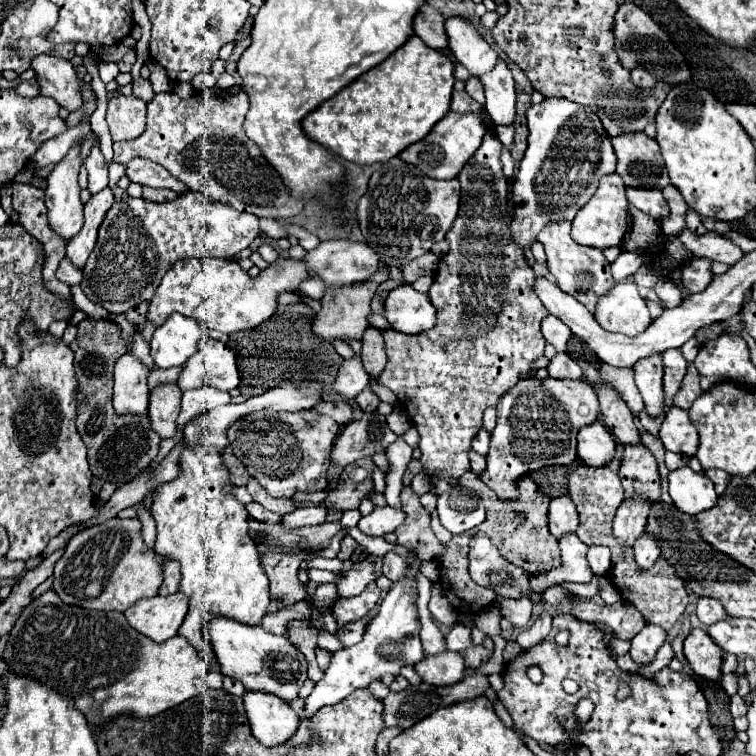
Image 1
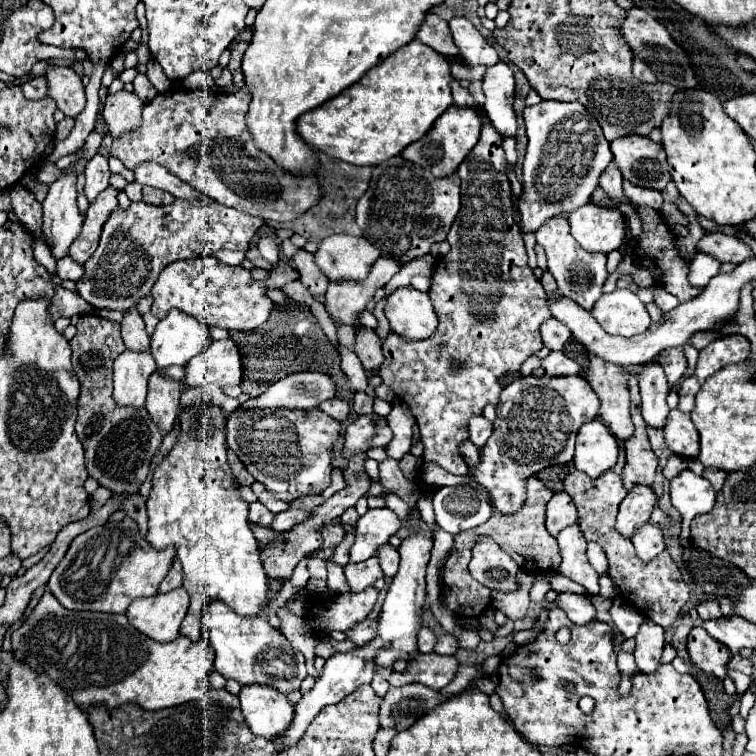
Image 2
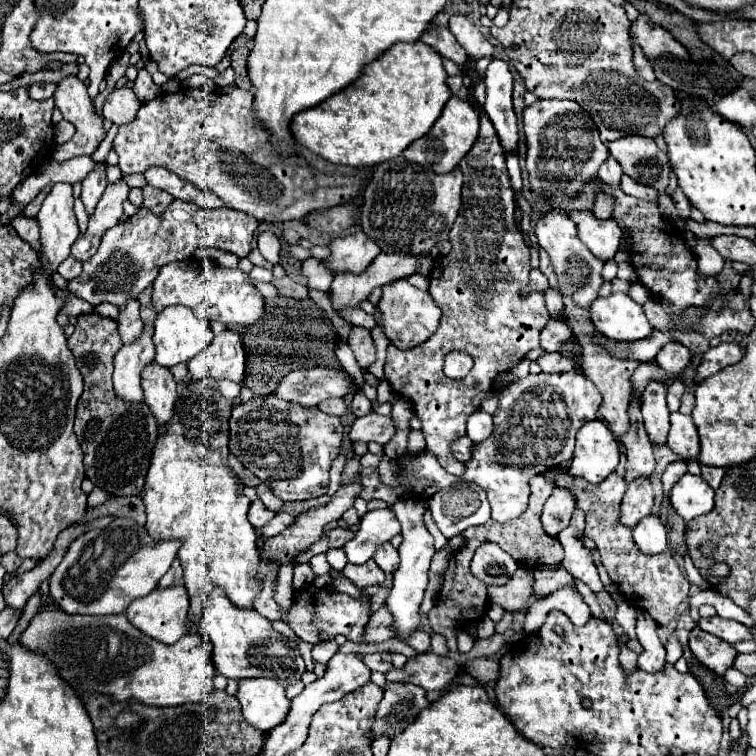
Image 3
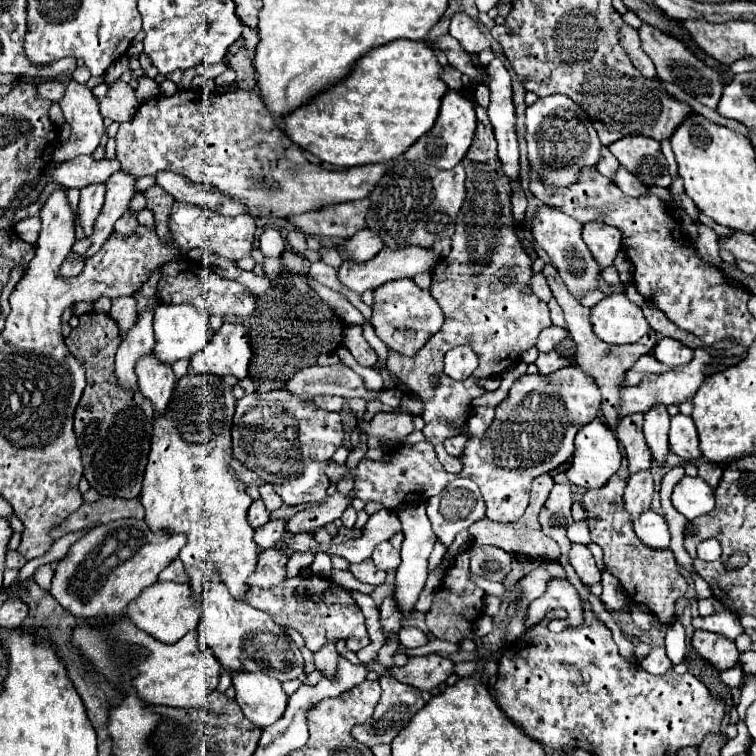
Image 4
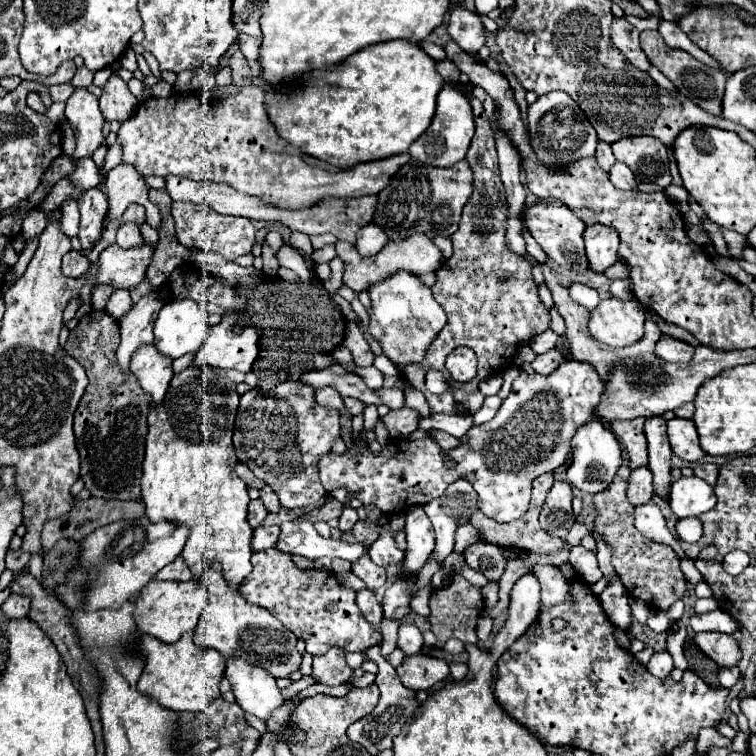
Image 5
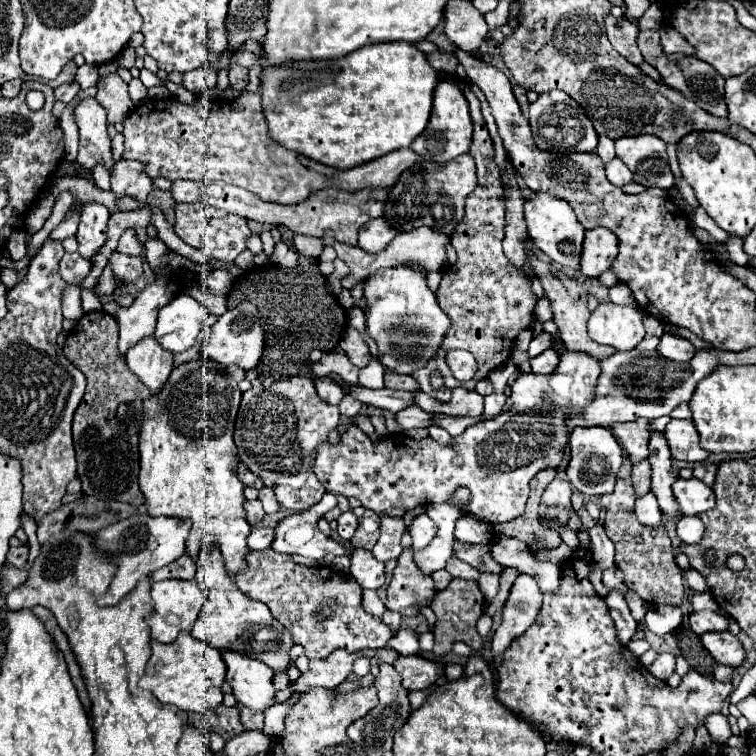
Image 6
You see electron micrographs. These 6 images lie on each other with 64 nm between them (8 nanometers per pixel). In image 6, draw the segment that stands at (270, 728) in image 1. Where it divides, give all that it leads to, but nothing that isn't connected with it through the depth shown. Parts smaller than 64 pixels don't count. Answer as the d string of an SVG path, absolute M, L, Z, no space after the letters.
M222 652L222 658L226 662L226 682L232 686L232 694L236 696L236 700L240 704L244 704L246 708L254 710L254 712L264 712L268 710L272 704L274 704L274 684L272 684L272 678L274 678L274 672L260 660L256 658L248 658L248 656L242 656L238 652Z

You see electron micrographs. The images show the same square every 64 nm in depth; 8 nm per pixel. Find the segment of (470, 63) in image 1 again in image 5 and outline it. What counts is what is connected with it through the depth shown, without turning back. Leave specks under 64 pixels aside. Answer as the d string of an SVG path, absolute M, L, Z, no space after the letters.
M454 8L450 14L448 34L456 40L456 44L470 54L476 54L484 44L484 24L478 14L468 12L466 8Z

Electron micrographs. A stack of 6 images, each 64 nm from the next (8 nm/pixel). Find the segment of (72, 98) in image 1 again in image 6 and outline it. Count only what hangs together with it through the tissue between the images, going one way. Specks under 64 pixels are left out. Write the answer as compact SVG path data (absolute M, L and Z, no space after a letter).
M84 98L74 106L74 120L80 128L80 150L76 162L92 170L96 162L104 162L112 170L112 152L106 132L106 110L96 102L96 98Z

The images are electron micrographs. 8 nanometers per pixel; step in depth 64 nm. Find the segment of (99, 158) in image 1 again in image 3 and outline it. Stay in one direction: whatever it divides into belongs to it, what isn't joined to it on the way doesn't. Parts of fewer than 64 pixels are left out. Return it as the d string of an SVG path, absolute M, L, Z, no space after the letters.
M96 162L94 170L82 180L82 194L80 194L80 198L82 198L88 214L92 214L92 210L98 204L106 184L108 184L108 180L106 180L106 162Z

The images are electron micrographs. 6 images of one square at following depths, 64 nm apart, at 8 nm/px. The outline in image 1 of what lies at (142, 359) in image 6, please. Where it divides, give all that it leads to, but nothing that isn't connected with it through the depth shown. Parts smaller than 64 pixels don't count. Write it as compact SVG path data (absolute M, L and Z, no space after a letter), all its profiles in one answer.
M162 384L150 392L150 406L148 416L152 422L152 430L162 438L176 436L178 424L176 418L180 414L180 400L182 392L176 384Z

